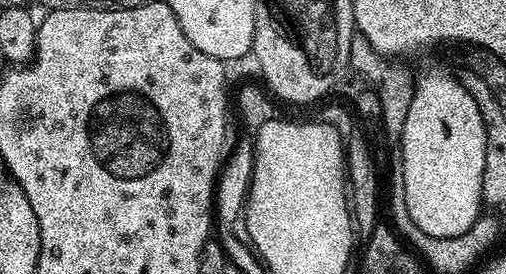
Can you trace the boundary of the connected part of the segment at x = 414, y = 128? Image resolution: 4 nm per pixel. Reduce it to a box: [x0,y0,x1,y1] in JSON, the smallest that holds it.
[400,76,485,238]

